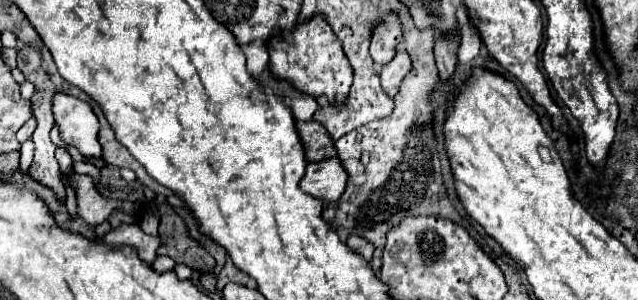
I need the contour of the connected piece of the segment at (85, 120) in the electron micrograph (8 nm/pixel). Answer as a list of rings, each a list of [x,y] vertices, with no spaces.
[[[55,93],[53,117],[65,143],[87,157],[101,157],[101,145],[97,141],[99,121],[89,103],[65,93]]]

